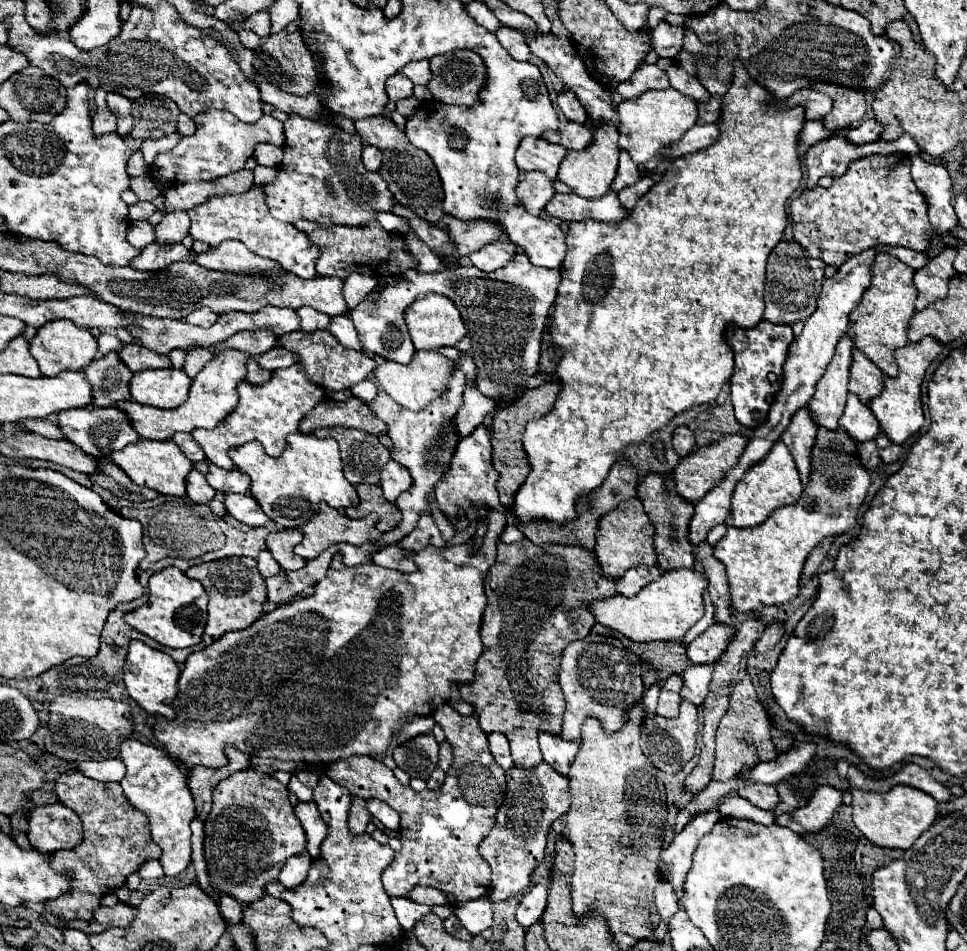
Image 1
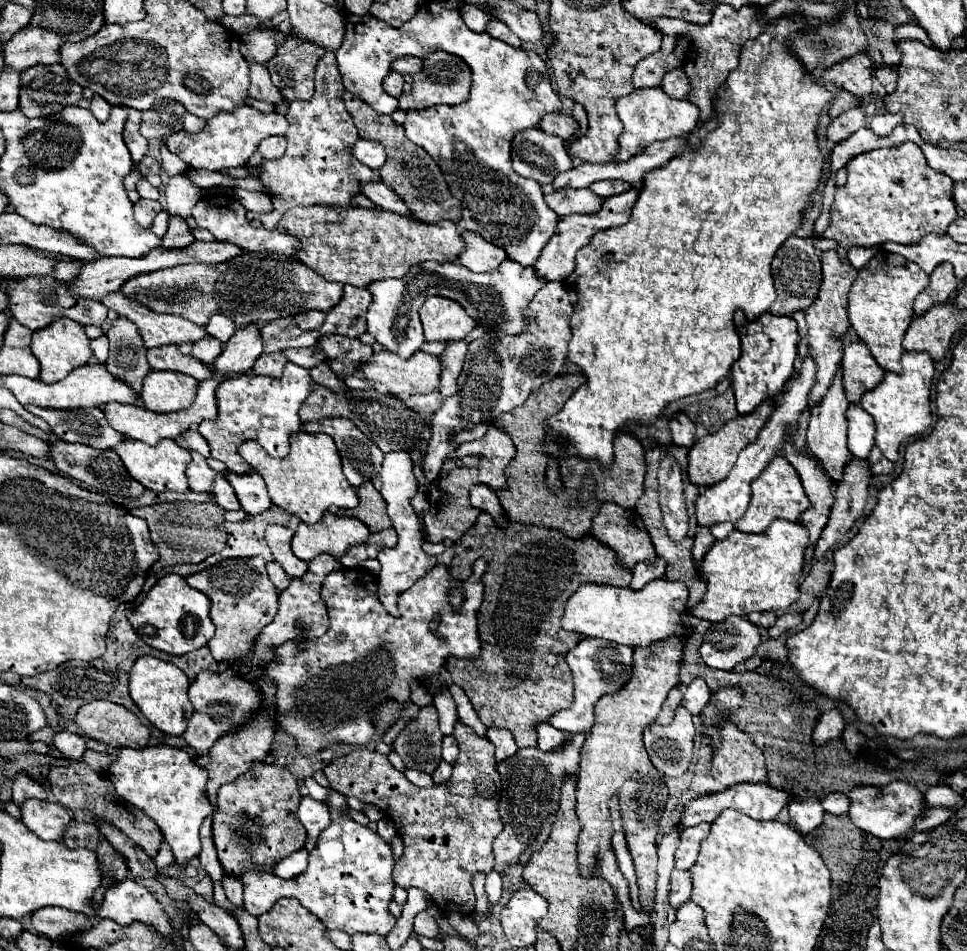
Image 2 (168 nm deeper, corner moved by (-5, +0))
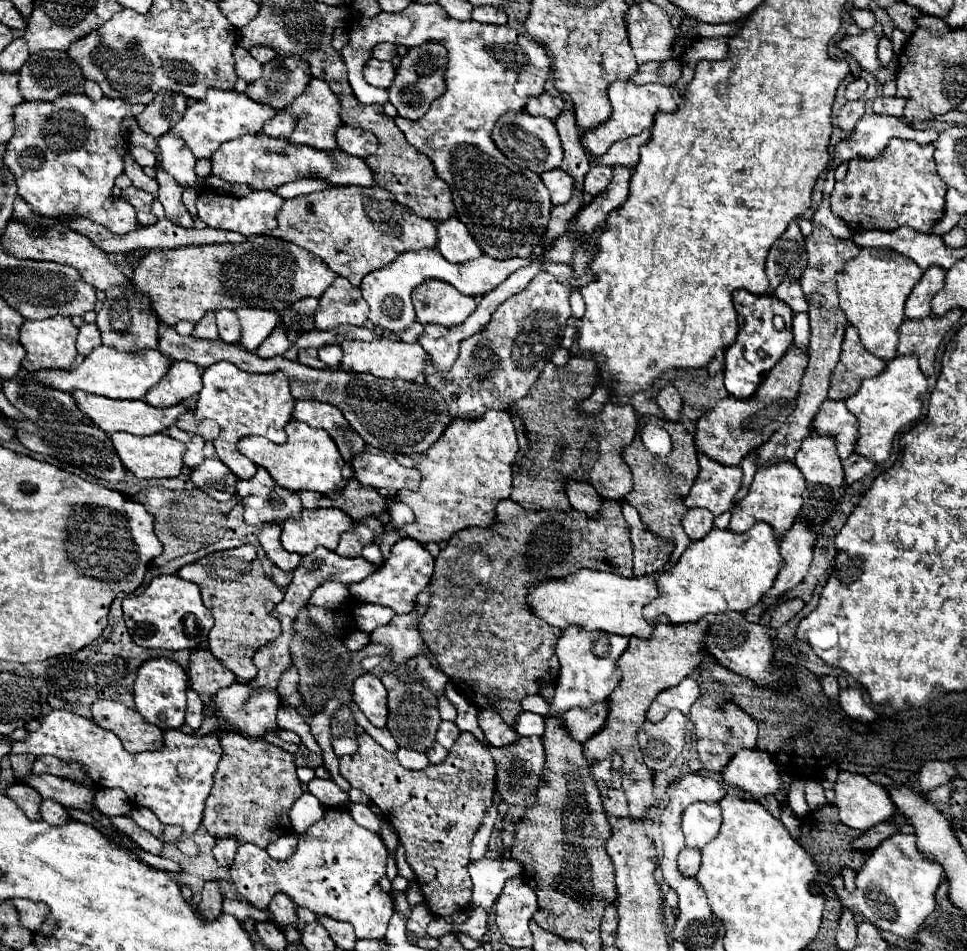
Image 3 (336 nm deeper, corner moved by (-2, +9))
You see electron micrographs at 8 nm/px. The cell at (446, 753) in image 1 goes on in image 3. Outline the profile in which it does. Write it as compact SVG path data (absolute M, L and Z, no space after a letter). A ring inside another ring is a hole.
M441 721L441 725L439 725L439 729L437 729L437 741L445 747L445 749L449 749L453 743L455 743L455 739L459 737L459 727L455 725L455 723L451 723L451 721Z

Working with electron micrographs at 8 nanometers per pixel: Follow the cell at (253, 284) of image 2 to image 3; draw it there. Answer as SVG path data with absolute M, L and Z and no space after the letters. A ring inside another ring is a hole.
M259 235L239 245L149 251L133 269L131 281L153 299L159 319L165 325L175 325L183 319L197 323L207 311L219 309L259 307L281 313L299 299L321 297L335 277L313 253L283 239Z

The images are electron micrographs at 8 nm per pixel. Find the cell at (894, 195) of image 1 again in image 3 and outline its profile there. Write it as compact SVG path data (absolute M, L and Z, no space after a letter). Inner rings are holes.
M891 139L881 157L873 161L853 159L845 181L835 183L831 193L831 209L853 231L893 231L899 227L911 227L921 233L941 219L945 207L943 179L937 175L933 161L933 143L919 145L915 141Z

